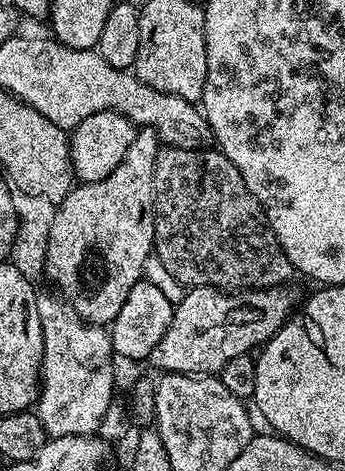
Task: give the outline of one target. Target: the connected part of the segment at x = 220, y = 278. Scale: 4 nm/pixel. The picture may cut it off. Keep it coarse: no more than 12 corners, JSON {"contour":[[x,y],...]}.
{"contour":[[163,146],[153,254],[184,287],[272,290],[289,256],[215,148]]}

